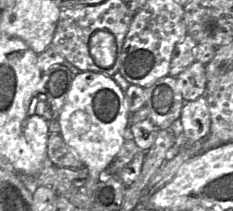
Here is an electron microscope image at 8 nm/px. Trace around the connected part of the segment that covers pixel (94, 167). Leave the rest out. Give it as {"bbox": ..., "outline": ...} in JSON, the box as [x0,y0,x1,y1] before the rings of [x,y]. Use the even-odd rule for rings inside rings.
{"bbox":[57,71,129,188],"outline":[[[80,71],[73,76],[57,121],[60,126],[59,134],[65,144],[89,171],[87,182],[80,188],[91,188],[105,176],[112,160],[129,135],[129,114],[124,92],[112,77],[92,71]]]}

